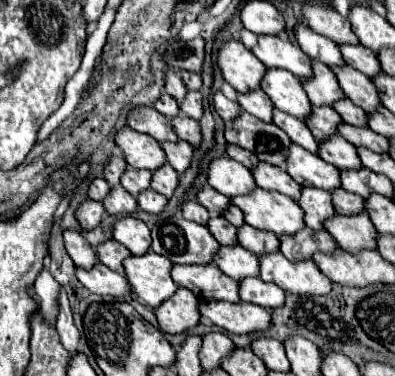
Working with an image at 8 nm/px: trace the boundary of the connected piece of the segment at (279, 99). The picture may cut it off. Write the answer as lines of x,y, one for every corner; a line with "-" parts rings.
268,69
262,79
262,89
264,93
268,93
276,109
300,121
306,121
312,115
312,107
310,107
312,103
308,101
304,85
296,75
288,71
280,71
280,69
276,71

